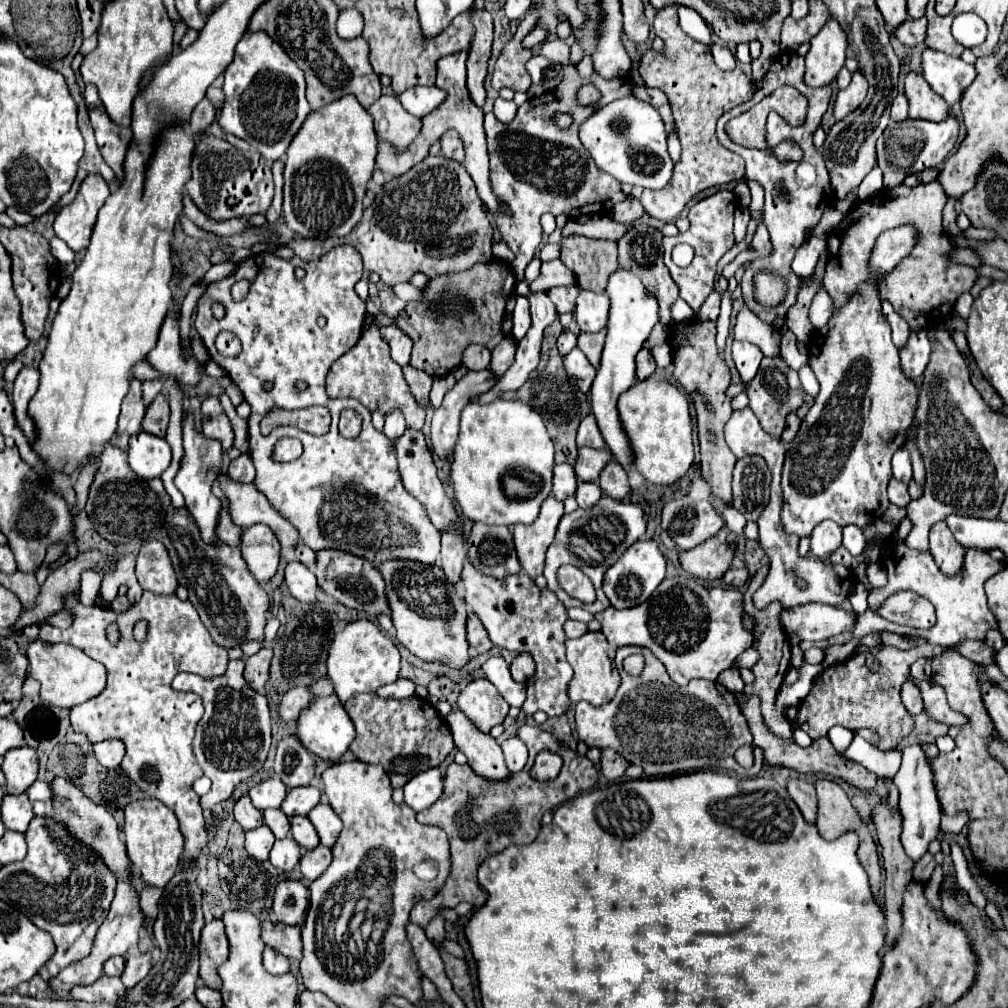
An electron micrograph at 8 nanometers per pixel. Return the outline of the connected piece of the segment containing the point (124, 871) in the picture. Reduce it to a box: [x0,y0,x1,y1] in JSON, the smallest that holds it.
[50,776,132,880]

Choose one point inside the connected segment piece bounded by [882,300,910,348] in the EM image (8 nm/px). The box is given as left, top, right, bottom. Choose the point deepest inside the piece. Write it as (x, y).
(900, 330)

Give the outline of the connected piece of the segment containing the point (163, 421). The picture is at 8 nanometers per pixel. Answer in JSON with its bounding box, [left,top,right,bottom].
[142,394,170,438]

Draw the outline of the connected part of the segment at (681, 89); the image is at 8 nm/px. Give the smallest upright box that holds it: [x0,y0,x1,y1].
[640,4,754,222]

